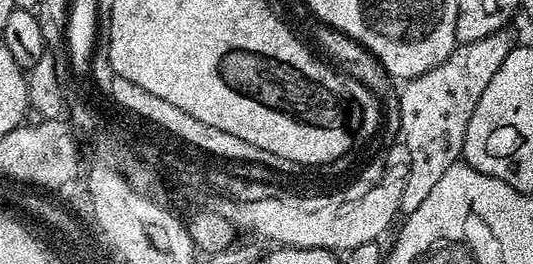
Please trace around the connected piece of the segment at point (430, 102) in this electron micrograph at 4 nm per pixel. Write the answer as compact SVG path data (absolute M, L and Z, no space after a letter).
M508 30L478 38L478 42L457 43L456 48L444 61L426 74L403 81L399 89L400 133L399 139L410 150L410 166L406 174L406 186L402 194L406 199L400 203L400 216L414 214L417 204L426 202L426 192L442 179L461 159L464 150L466 126L470 114L482 98L482 90L490 86L490 78L498 74L498 66L506 62L506 54L514 47L514 40Z

